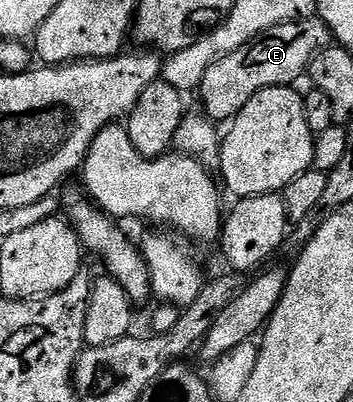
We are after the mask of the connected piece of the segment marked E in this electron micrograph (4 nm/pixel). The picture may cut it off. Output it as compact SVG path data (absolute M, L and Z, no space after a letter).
M321 18L289 20L280 26L272 26L268 30L264 30L252 42L240 46L240 50L236 50L227 56L221 56L212 66L208 66L208 74L204 74L200 89L200 97L202 96L201 111L214 122L220 122L220 120L233 121L234 117L240 114L240 110L244 110L244 106L248 106L250 99L260 90L297 85L299 83L297 80L301 76L307 75L314 57L323 48L331 47L331 44L330 29L327 28Z

